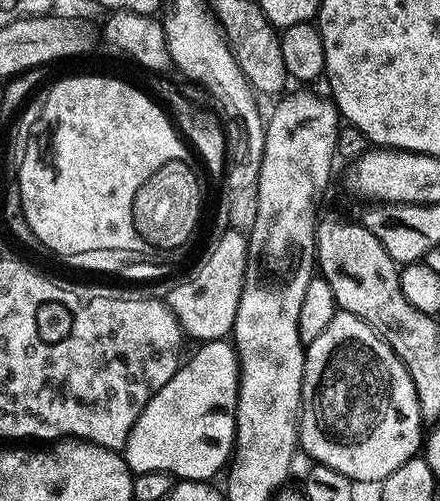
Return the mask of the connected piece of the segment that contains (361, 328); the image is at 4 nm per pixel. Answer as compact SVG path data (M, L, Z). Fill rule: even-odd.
M336 312L332 316L332 324L328 324L328 328L324 328L324 332L320 332L320 336L316 336L316 340L308 343L304 353L306 355L306 367L302 370L302 405L300 407L298 436L301 449L306 449L314 457L313 461L315 463L348 476L351 482L355 484L361 484L361 482L381 484L385 478L392 476L392 472L396 472L396 468L400 468L400 464L404 464L408 459L419 453L424 442L424 423L420 416L420 404L416 396L416 388L412 384L410 374L404 368L404 364L396 356L396 352L392 352L389 344L367 322L360 320L355 314Z

